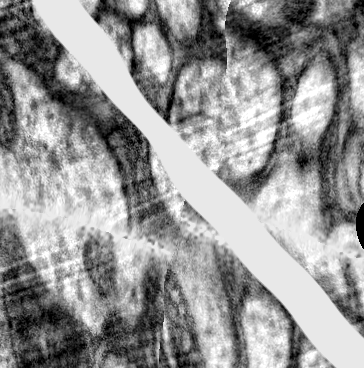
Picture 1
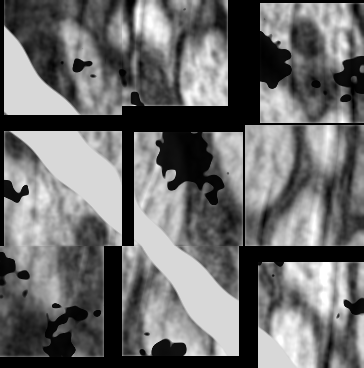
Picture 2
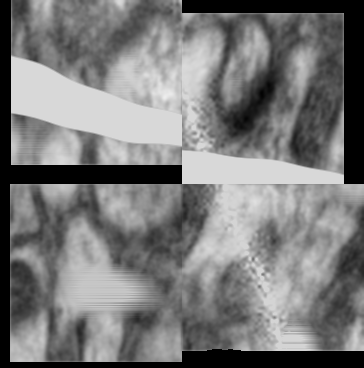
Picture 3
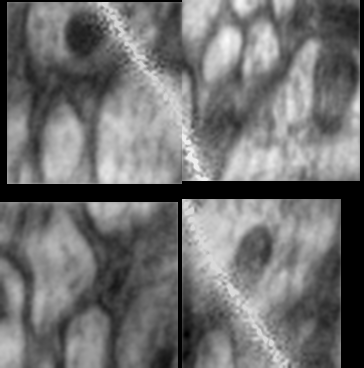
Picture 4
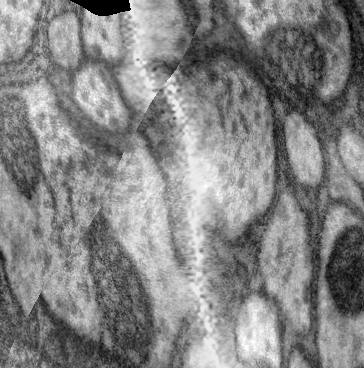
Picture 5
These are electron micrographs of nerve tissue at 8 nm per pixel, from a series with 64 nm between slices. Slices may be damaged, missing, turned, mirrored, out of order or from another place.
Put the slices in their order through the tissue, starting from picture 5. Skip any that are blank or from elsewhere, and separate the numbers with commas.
5, 3, 2, 4, 1

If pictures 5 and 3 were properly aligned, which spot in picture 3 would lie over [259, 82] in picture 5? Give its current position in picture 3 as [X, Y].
[120, 60]

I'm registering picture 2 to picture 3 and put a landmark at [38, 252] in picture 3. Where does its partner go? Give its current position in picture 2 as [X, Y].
[347, 236]

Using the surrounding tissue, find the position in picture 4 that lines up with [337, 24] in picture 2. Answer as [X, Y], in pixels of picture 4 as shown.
[51, 12]

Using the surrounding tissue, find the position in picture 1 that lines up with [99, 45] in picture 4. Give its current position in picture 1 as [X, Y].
[276, 15]

